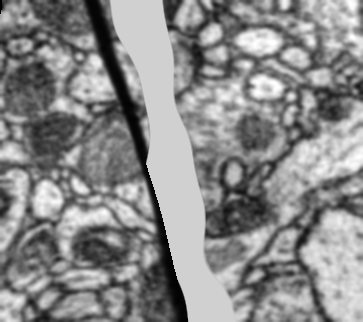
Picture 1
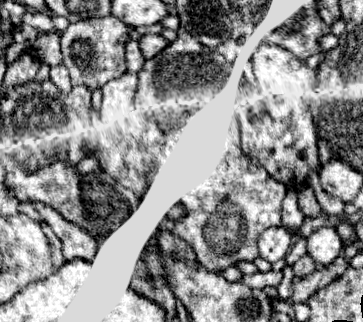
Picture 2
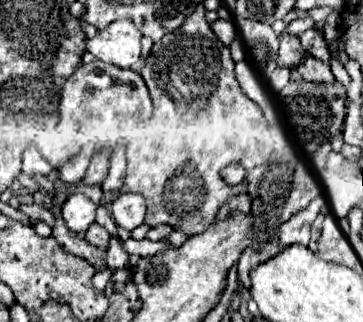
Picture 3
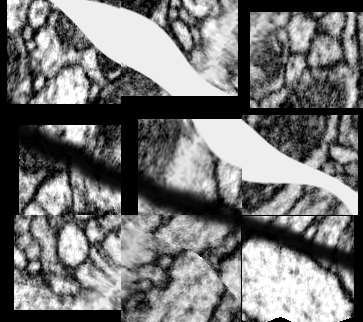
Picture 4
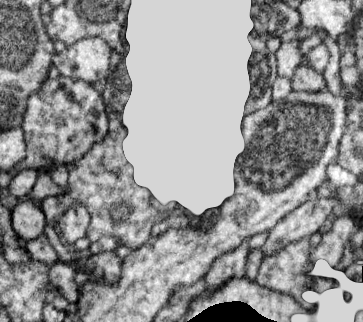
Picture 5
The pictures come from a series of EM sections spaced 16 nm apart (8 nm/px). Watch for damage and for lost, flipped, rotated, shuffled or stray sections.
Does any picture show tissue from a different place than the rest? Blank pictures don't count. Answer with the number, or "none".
none

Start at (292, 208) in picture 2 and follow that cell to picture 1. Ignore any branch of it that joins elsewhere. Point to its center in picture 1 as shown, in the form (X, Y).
(211, 71)

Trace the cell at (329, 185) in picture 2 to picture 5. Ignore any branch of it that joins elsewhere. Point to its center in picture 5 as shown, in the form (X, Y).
(9, 146)

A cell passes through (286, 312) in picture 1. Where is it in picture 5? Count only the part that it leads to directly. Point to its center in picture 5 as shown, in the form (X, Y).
(287, 272)

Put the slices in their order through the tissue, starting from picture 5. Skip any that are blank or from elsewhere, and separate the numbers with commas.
5, 4, 1, 3, 2

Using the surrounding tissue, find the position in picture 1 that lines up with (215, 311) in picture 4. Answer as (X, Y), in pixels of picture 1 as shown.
(343, 181)

